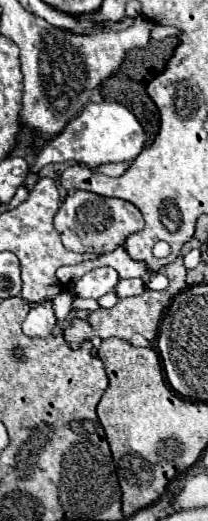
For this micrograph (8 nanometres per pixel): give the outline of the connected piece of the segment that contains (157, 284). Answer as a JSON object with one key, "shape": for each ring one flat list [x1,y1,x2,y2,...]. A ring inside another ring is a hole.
{"shape":[[155,272,155,274,151,274,151,278,147,280,147,284,145,284,145,288,147,290,165,290,167,288,167,276,163,274,163,272]]}

